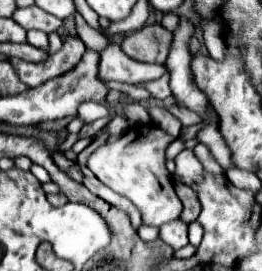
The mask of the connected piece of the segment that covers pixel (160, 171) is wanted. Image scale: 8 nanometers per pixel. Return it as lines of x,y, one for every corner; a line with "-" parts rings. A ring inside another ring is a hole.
157,124
133,126
129,132
113,144
99,146
87,160
89,170
111,190
135,202
143,216
143,224
161,228
165,222
177,220
183,206
173,190
171,174
165,168
165,148
173,142

